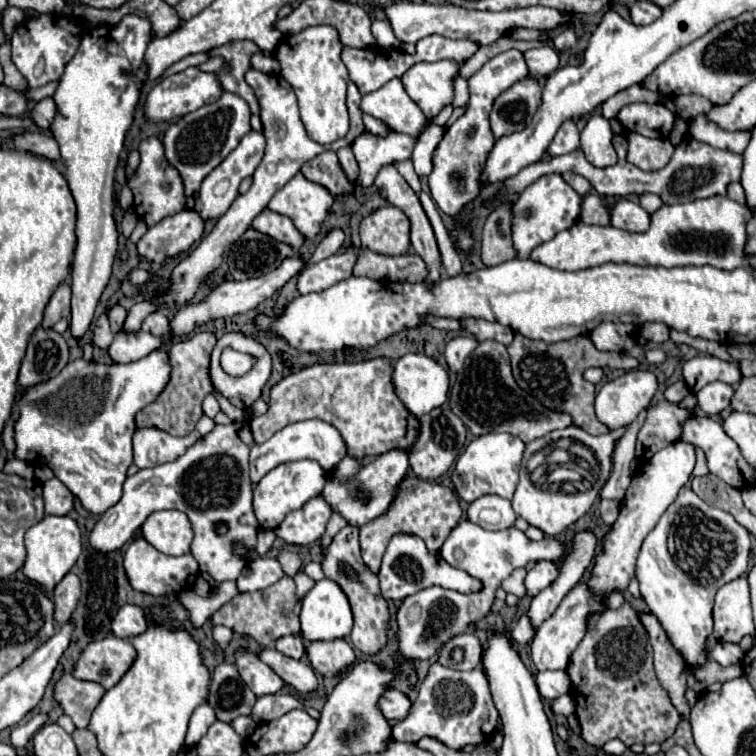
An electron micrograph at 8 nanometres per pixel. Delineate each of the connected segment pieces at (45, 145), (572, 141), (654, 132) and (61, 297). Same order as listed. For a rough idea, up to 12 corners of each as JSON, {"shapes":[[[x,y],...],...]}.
{"shapes":[[[50,134],[14,136],[18,152],[30,152],[50,162],[62,162]],[[566,120],[548,146],[550,156],[580,148],[580,132]],[[636,102],[618,122],[646,138],[668,138],[674,114],[664,104]],[[60,284],[44,310],[42,328],[70,316],[70,286]]]}

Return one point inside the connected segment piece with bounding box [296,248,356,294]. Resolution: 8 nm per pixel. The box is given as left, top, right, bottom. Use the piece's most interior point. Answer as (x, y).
(318, 277)

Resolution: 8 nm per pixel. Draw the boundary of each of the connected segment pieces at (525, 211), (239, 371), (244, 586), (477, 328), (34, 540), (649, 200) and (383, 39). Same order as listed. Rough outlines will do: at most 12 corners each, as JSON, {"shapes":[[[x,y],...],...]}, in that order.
{"shapes":[[[558,174],[512,204],[516,258],[580,220],[582,196]],[[230,348],[222,352],[226,374],[242,376],[254,358]],[[256,556],[236,578],[238,592],[272,586],[284,572],[278,560]],[[460,320],[476,340],[510,344],[514,332],[498,322]],[[70,516],[26,532],[22,572],[48,592],[72,570],[82,536]],[[656,194],[640,196],[640,206],[648,214],[662,208]],[[386,20],[372,22],[378,46],[398,48]]]}

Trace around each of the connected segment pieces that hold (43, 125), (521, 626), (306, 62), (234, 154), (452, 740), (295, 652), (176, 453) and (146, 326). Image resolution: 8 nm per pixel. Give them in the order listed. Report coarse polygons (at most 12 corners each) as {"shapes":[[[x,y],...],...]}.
{"shapes":[[[52,98],[34,104],[30,116],[40,130],[48,130],[56,104]],[[528,616],[514,626],[514,642],[528,644],[536,630]],[[334,26],[274,48],[308,136],[348,132],[348,70]],[[250,130],[196,194],[204,220],[220,218],[258,168],[266,138]],[[434,662],[392,738],[448,748],[498,726],[482,668]],[[282,636],[274,646],[296,660],[304,658],[302,636]],[[202,416],[184,438],[158,428],[134,434],[134,464],[152,468],[180,458],[214,428]],[[156,310],[144,318],[142,330],[156,334],[168,332],[168,318]]]}

